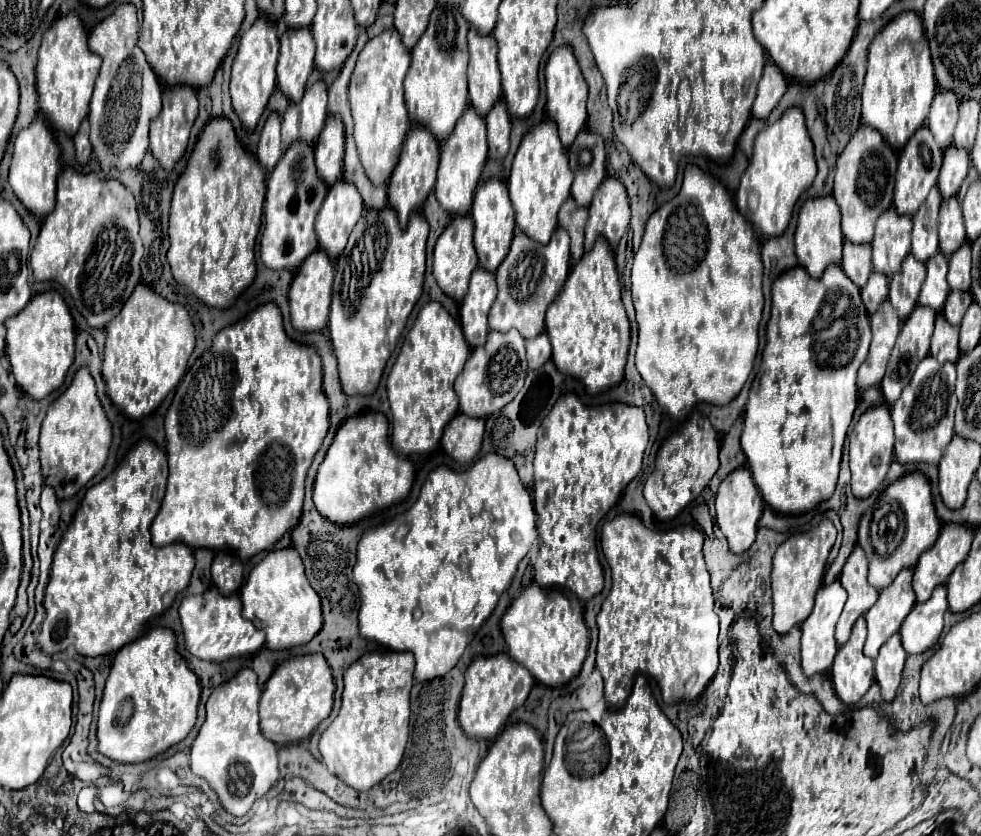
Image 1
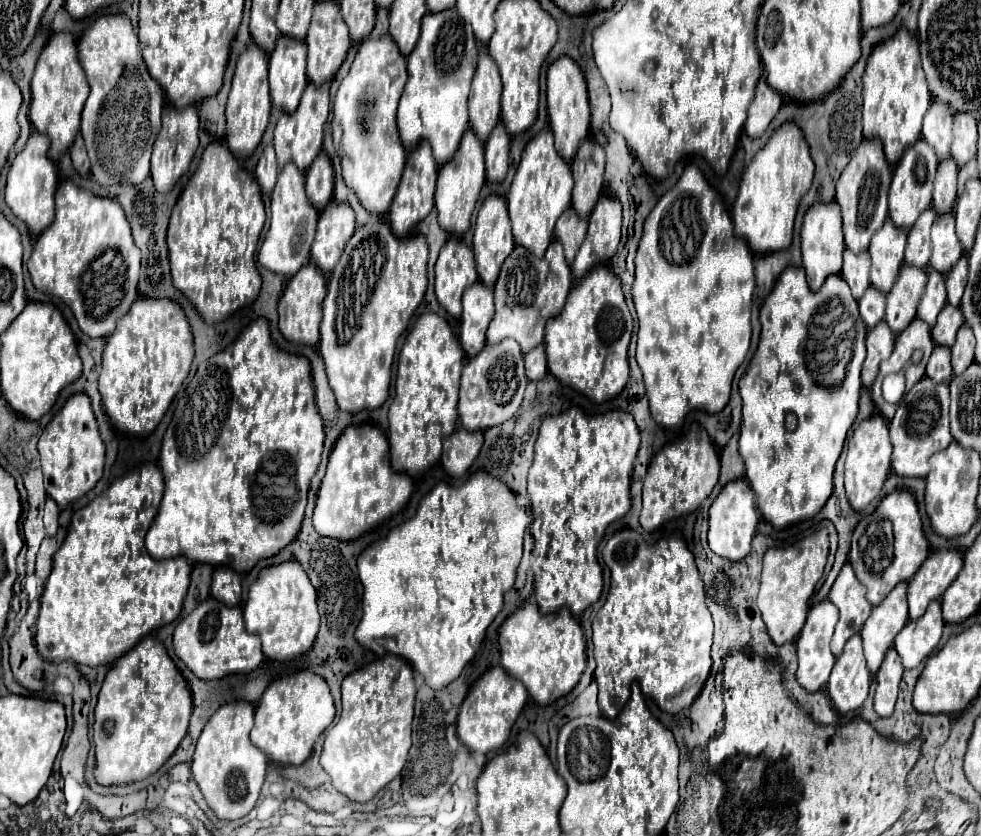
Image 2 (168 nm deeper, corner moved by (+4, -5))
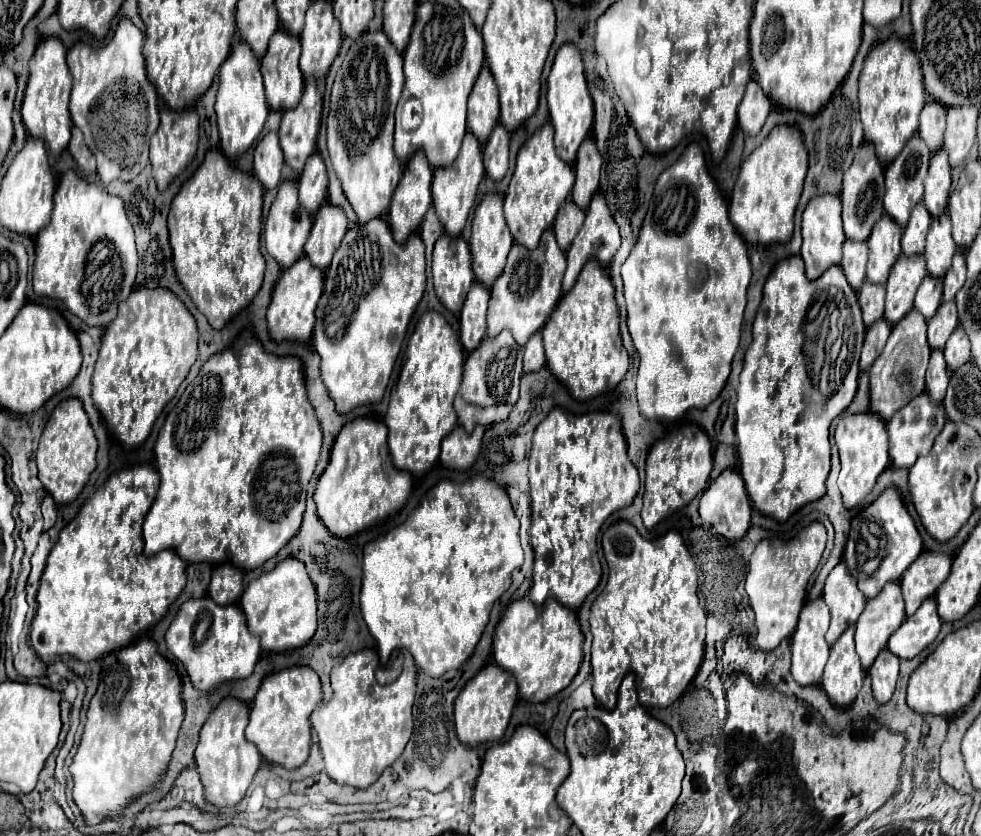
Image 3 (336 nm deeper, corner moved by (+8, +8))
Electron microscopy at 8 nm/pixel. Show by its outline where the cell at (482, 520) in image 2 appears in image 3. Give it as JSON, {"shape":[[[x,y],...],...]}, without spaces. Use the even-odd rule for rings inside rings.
{"shape":[[[474,475],[464,483],[442,479],[434,485],[406,521],[364,545],[364,583],[360,593],[362,617],[378,643],[382,665],[396,649],[408,649],[416,667],[430,677],[458,669],[474,651],[494,601],[510,587],[510,573],[520,567],[524,553],[518,539],[518,517],[508,493],[496,481]]]}

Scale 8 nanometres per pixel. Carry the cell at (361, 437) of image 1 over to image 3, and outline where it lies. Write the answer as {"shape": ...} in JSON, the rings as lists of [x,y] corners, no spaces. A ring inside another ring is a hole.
{"shape":[[[356,417],[342,427],[338,441],[334,441],[330,463],[314,491],[314,503],[320,521],[336,537],[350,537],[400,511],[406,503],[412,489],[412,475],[392,465],[392,457],[386,449],[386,435],[388,429],[384,421],[374,417]]]}

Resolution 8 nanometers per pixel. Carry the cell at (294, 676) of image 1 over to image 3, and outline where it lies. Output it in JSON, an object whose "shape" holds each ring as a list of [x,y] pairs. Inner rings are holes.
{"shape":[[[290,667],[264,677],[250,711],[250,723],[246,727],[246,739],[258,747],[262,757],[270,763],[280,763],[288,769],[300,767],[312,745],[312,711],[322,703],[320,677],[310,667]]]}

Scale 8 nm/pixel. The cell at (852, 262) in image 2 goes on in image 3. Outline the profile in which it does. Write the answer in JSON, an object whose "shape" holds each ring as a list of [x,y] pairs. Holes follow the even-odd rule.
{"shape":[[[844,241],[842,251],[842,271],[848,283],[858,291],[866,279],[866,261],[868,261],[868,245],[864,241]]]}

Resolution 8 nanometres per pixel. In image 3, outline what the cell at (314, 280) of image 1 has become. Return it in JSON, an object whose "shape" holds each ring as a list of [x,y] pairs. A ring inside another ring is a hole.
{"shape":[[[300,257],[290,269],[282,271],[274,293],[272,293],[272,301],[268,307],[268,329],[270,335],[274,337],[274,341],[308,341],[314,329],[314,311],[318,305],[318,299],[322,295],[322,281],[324,281],[324,273],[310,265],[308,257]]]}

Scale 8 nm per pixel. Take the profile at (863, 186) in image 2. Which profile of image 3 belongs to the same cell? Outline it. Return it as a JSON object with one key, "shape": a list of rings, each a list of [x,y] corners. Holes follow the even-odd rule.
{"shape":[[[862,143],[856,151],[856,157],[848,171],[842,177],[842,221],[846,239],[852,241],[866,241],[874,223],[882,215],[882,193],[884,193],[884,167],[878,161],[872,143]]]}

